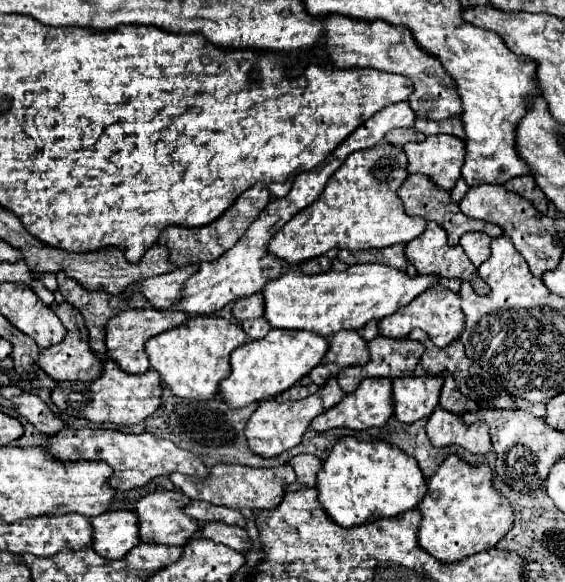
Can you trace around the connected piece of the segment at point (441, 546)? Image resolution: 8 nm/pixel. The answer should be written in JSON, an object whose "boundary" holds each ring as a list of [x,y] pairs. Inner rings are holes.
{"boundary":[[[456,454],[448,456],[428,480],[428,492],[418,508],[422,510],[422,526],[418,532],[420,546],[436,560],[448,564],[494,548],[514,524],[510,502],[492,486],[490,466],[472,466],[462,462]]]}

